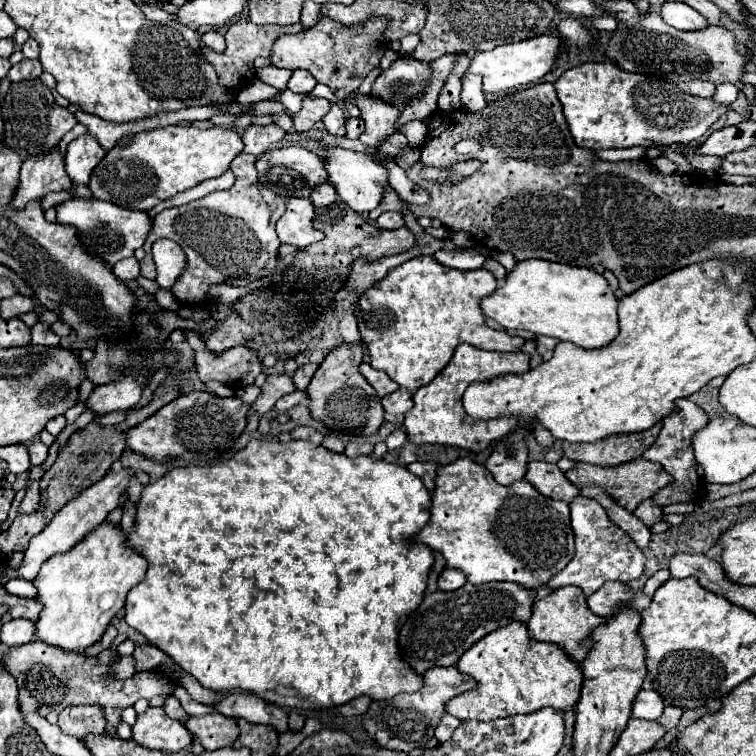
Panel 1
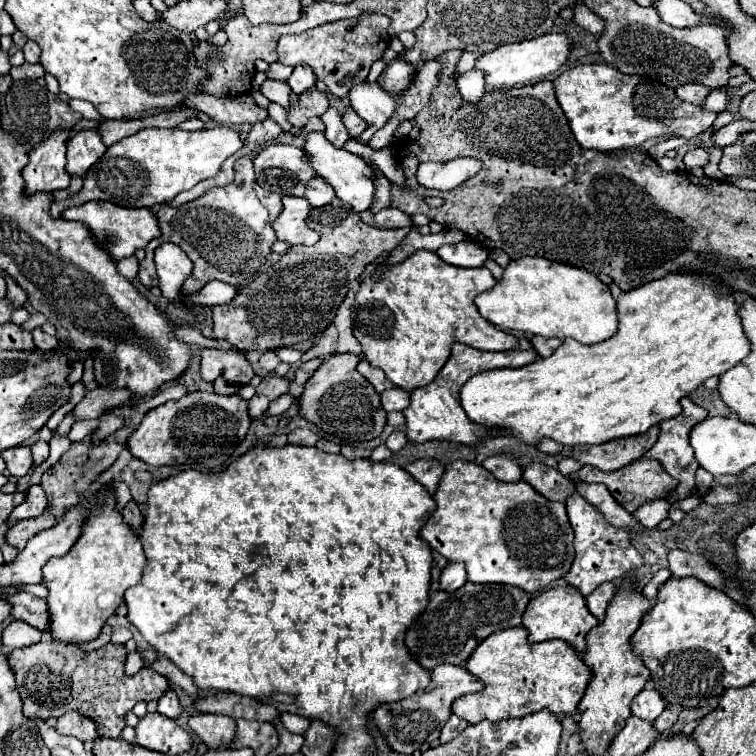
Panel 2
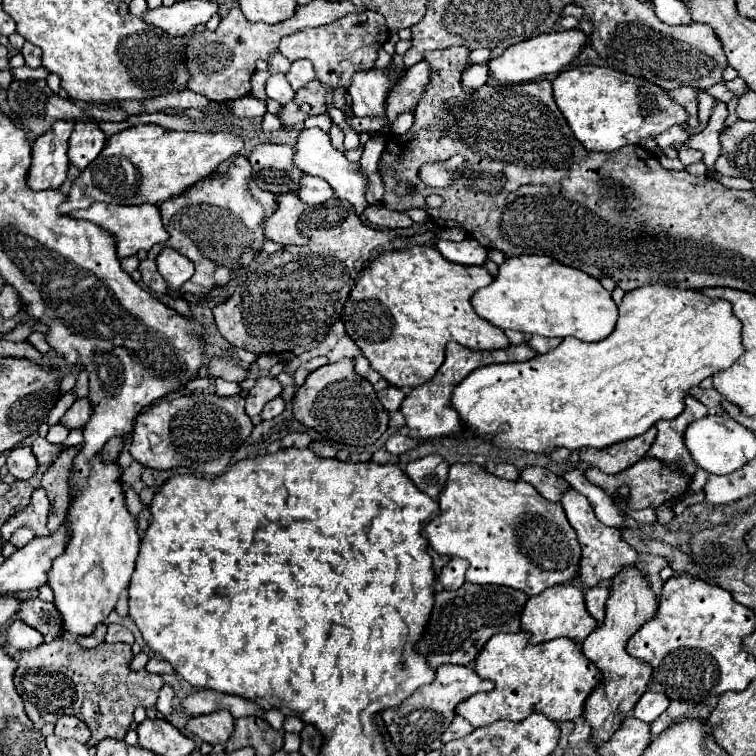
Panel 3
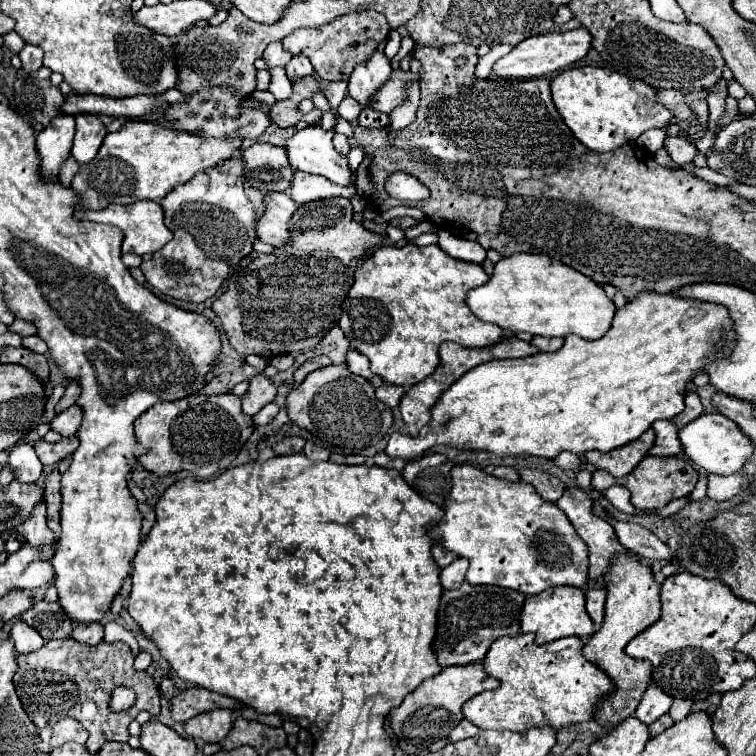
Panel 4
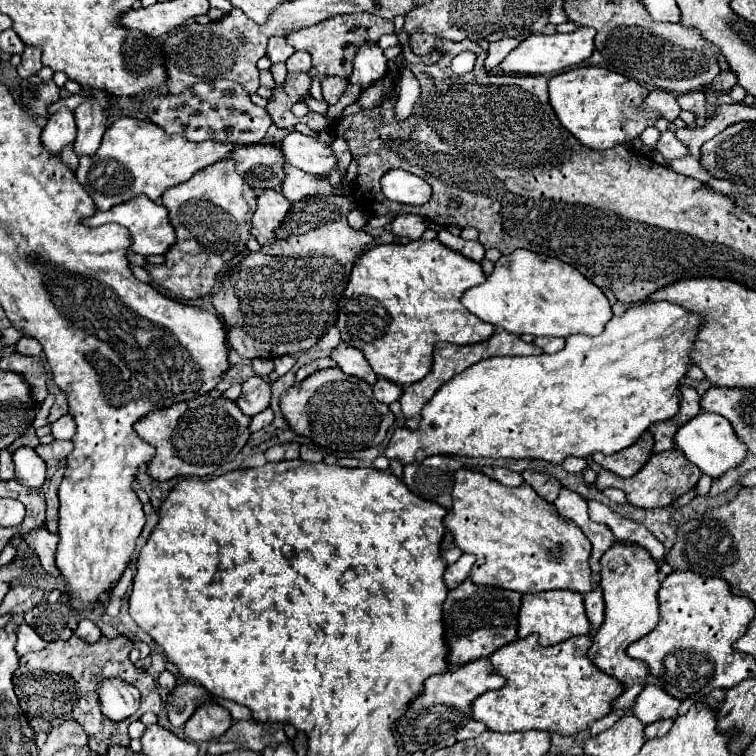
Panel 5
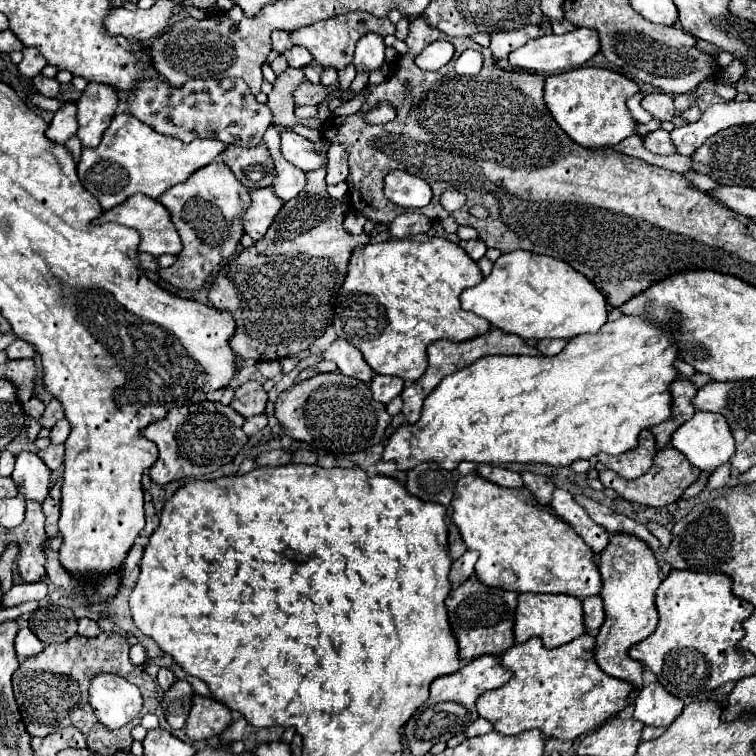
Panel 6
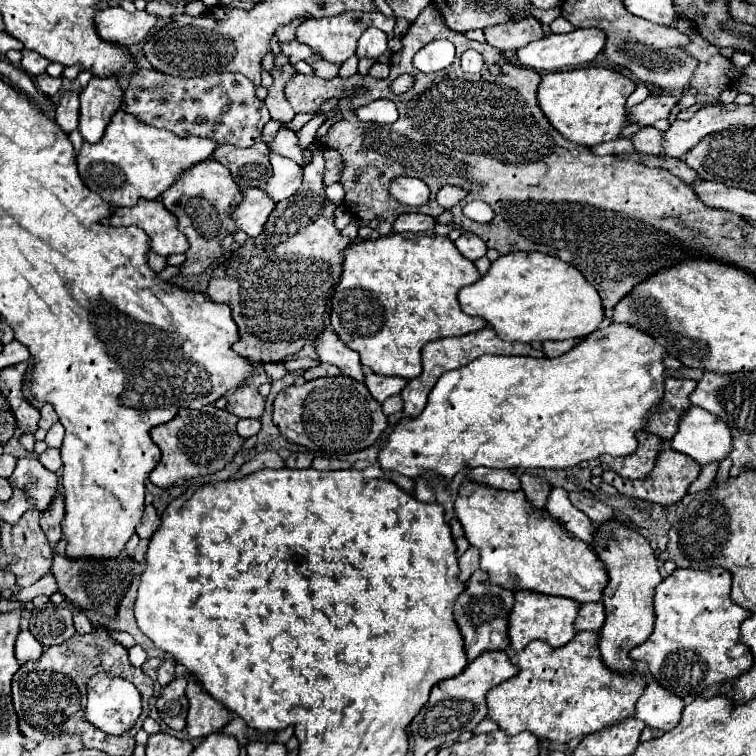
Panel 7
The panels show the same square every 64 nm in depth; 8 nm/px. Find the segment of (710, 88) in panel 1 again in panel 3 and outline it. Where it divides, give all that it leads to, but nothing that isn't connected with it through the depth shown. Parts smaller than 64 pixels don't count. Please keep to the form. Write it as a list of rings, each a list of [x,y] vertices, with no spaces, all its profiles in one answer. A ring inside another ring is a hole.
[[[676,88],[668,96],[676,100],[688,112],[688,124],[698,126],[698,90],[696,88]]]

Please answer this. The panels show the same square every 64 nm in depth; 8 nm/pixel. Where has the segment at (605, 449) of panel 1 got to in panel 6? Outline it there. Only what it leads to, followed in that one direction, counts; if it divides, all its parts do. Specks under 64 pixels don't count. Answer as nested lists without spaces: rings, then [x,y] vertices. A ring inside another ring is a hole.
[[[642,430],[640,432],[640,444],[638,448],[624,452],[620,456],[610,456],[610,454],[598,454],[598,460],[614,470],[616,474],[620,474],[622,478],[638,478],[642,474],[648,472],[648,468],[652,466],[652,460],[656,456],[656,438],[652,436],[650,430]]]

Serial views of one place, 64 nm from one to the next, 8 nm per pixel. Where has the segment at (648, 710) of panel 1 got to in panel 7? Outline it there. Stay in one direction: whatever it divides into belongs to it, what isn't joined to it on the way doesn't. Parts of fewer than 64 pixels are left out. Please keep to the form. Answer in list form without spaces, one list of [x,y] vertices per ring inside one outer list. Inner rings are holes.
[[[650,682],[636,702],[636,718],[644,720],[646,726],[658,728],[662,732],[672,730],[682,716],[684,702],[678,696],[672,696],[672,692],[660,688],[660,684]]]

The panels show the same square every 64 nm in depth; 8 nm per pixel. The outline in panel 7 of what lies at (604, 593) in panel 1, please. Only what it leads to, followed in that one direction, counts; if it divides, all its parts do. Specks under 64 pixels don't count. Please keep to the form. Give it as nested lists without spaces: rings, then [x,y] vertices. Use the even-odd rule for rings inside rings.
[[[596,602],[596,604],[582,604],[580,606],[580,612],[574,620],[576,624],[576,630],[594,630],[594,632],[600,632],[602,624],[604,624],[604,606],[602,602]]]

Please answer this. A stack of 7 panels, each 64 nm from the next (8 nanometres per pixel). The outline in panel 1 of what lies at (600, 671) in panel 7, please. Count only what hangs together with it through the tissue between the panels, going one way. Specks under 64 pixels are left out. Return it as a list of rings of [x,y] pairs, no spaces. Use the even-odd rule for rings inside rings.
[[[512,622],[492,632],[492,636],[484,636],[476,648],[464,652],[456,668],[470,674],[478,682],[478,688],[452,698],[448,702],[448,714],[460,720],[496,720],[530,714],[544,706],[550,706],[556,712],[572,710],[580,698],[584,680],[580,664],[568,660],[558,644],[538,642],[538,648],[532,648],[532,644],[534,640],[530,640],[526,624]]]

